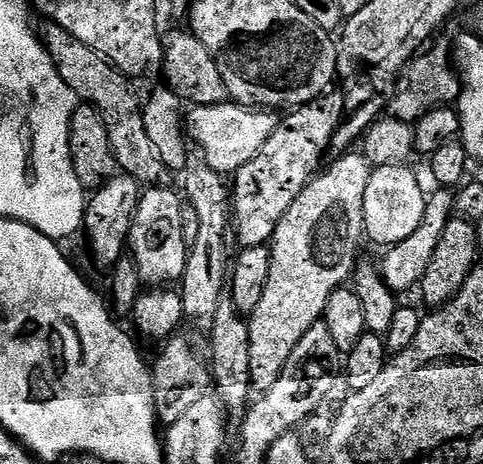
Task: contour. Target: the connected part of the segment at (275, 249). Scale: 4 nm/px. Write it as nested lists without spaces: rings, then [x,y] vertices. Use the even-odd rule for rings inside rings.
[[[350,150],[337,157],[335,164],[321,169],[298,195],[296,202],[288,206],[284,218],[274,231],[274,237],[268,245],[270,250],[270,269],[268,282],[262,291],[260,306],[249,313],[250,328],[250,366],[253,375],[262,386],[276,382],[284,370],[284,364],[292,350],[300,342],[301,336],[316,322],[322,320],[322,311],[331,293],[355,271],[354,255],[358,252],[358,243],[363,243],[364,229],[362,226],[362,211],[364,210],[364,190],[368,186],[368,178],[372,165],[365,155],[358,150]]]

